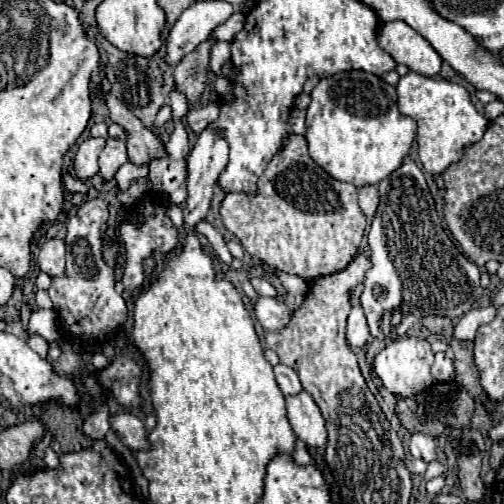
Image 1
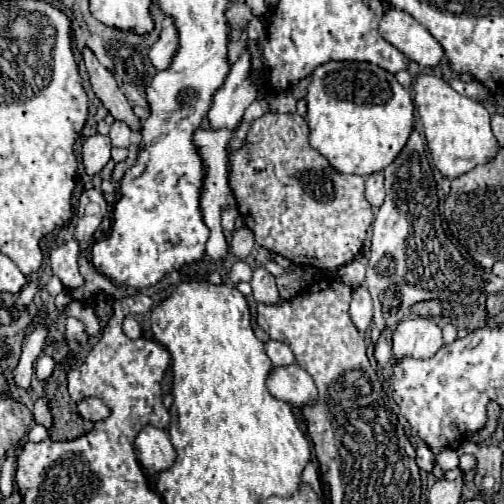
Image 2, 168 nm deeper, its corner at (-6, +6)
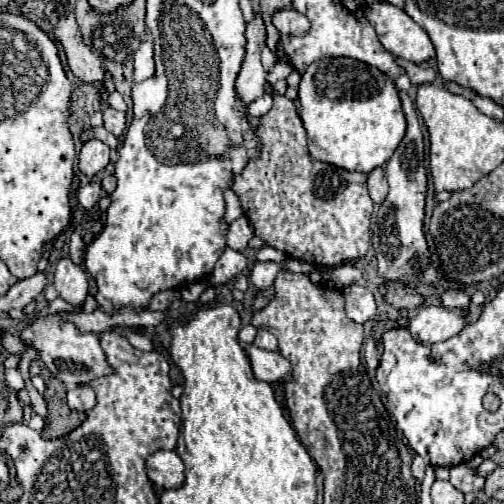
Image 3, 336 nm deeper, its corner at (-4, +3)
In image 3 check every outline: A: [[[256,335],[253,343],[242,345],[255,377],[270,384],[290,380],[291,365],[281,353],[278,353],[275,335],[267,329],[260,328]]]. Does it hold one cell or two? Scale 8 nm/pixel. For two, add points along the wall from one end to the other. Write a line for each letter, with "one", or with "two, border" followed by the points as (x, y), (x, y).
A: two, border (252, 343), (265, 348), (277, 352)

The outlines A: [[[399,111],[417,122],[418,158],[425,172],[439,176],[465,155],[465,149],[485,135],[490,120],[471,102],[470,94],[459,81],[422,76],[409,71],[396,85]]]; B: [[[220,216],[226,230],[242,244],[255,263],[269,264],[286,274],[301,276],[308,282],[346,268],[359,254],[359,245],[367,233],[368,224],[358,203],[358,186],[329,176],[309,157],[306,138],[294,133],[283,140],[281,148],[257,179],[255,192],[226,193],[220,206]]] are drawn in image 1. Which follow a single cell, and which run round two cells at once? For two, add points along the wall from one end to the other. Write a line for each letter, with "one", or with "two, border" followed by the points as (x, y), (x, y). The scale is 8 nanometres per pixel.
A: one
B: one

